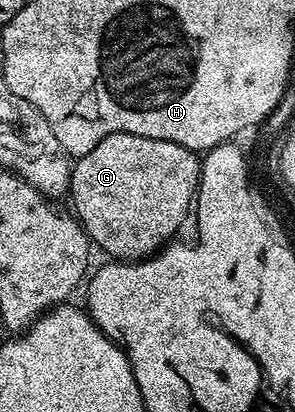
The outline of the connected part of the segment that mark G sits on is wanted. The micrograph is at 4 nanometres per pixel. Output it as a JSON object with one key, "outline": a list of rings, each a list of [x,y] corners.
{"outline":[[[110,133],[110,137],[102,137],[102,141],[98,141],[98,145],[94,145],[94,149],[90,149],[90,153],[79,156],[72,163],[72,180],[68,186],[70,192],[70,200],[72,199],[71,210],[74,212],[80,224],[83,225],[84,231],[88,234],[89,240],[93,244],[96,243],[102,250],[116,261],[135,261],[145,258],[165,246],[173,238],[172,235],[184,223],[184,218],[189,218],[190,212],[194,207],[196,198],[196,189],[200,186],[200,164],[201,156],[197,152],[186,149],[182,145],[178,145],[174,141],[162,141],[161,139],[151,139],[150,137],[138,137],[134,133]]]}

